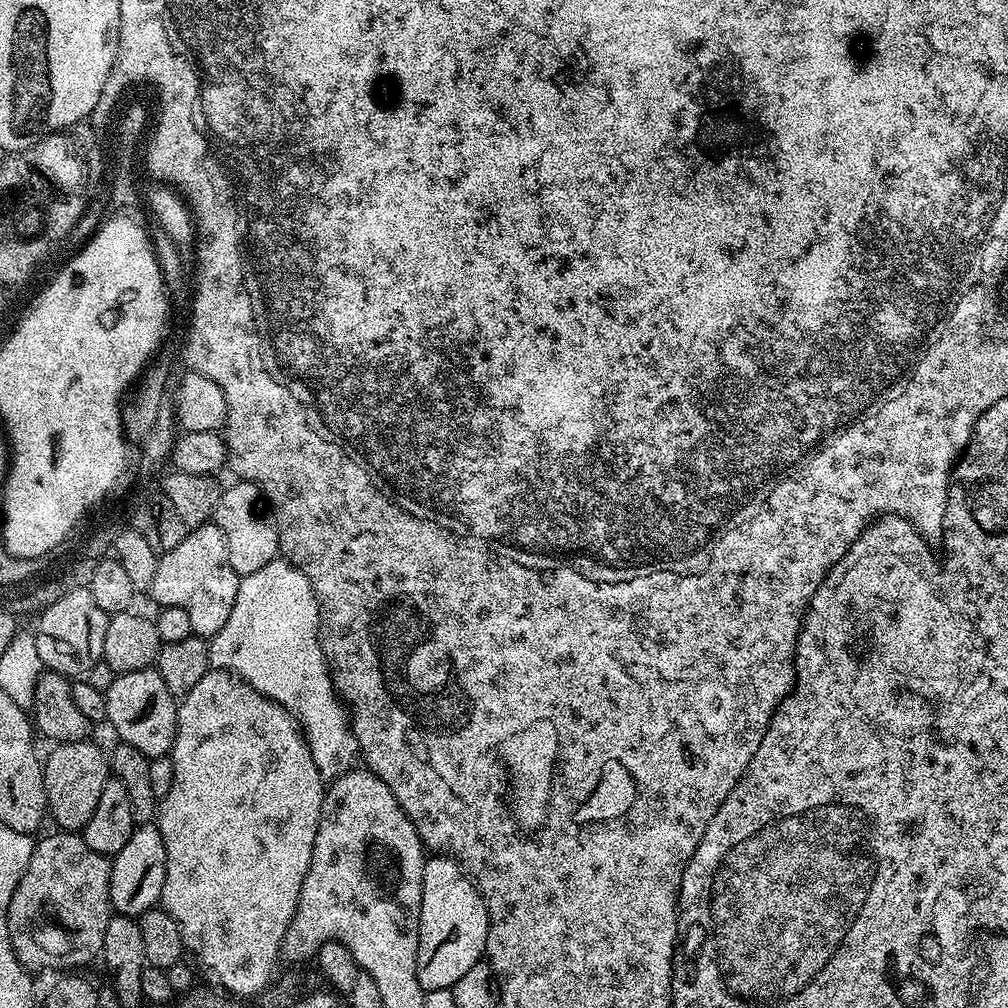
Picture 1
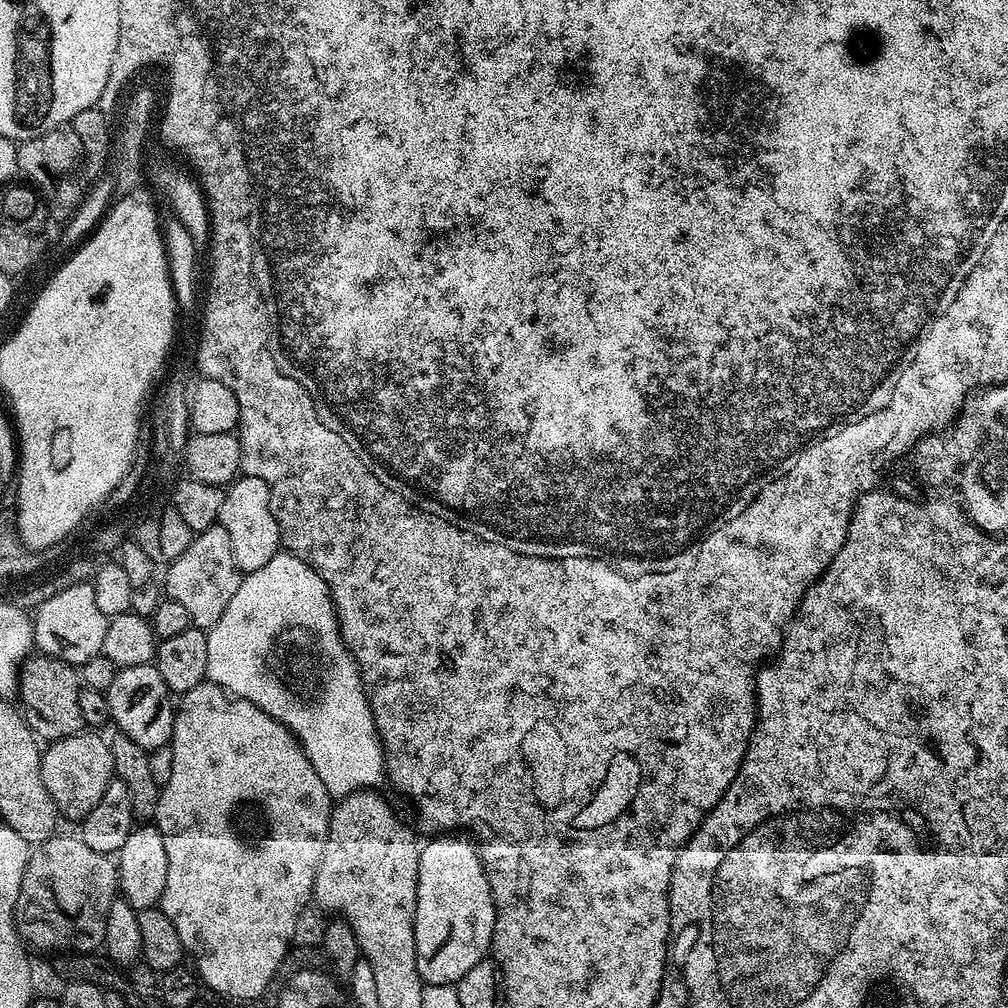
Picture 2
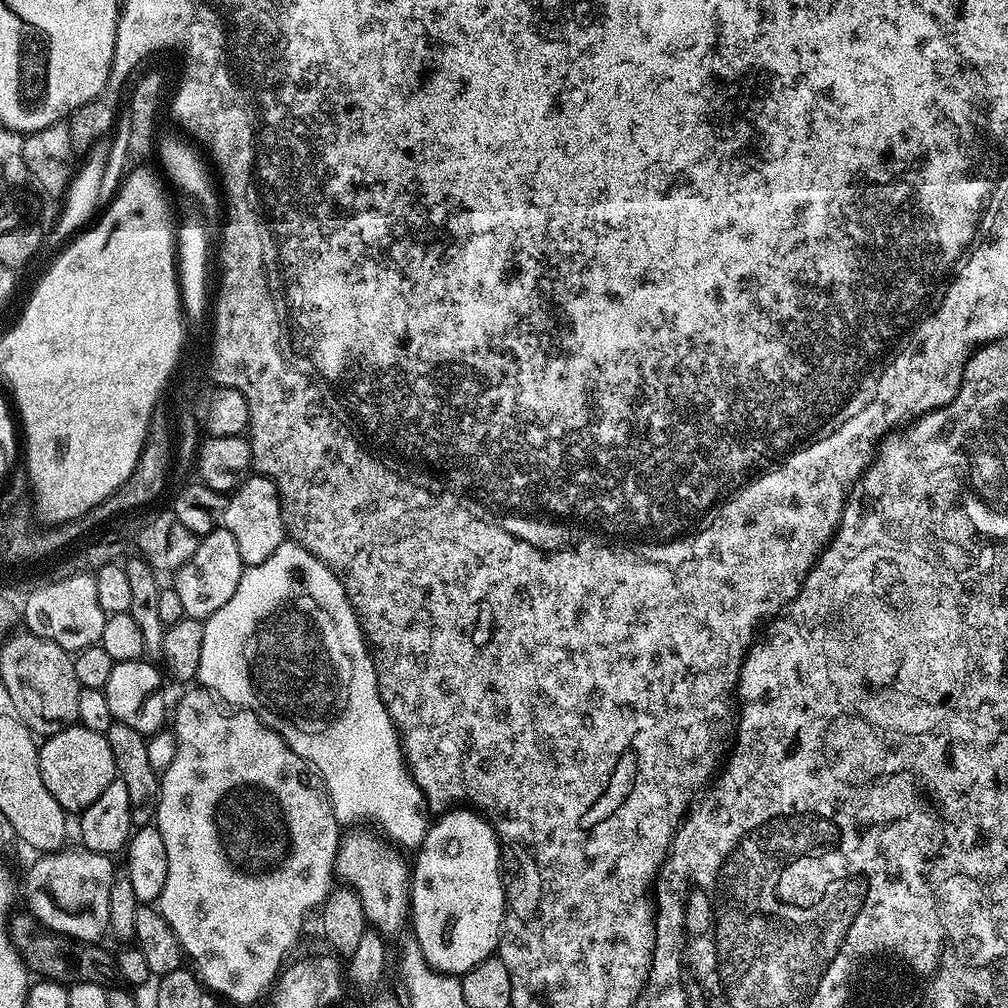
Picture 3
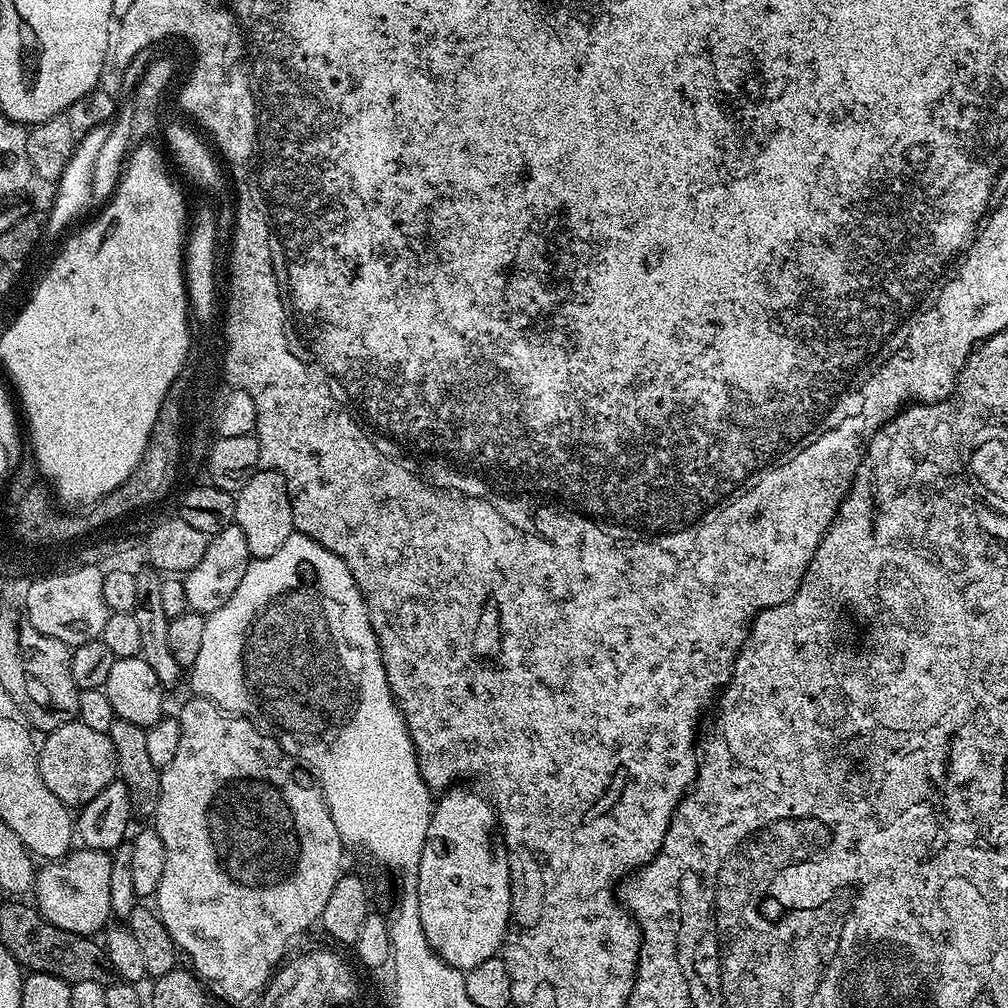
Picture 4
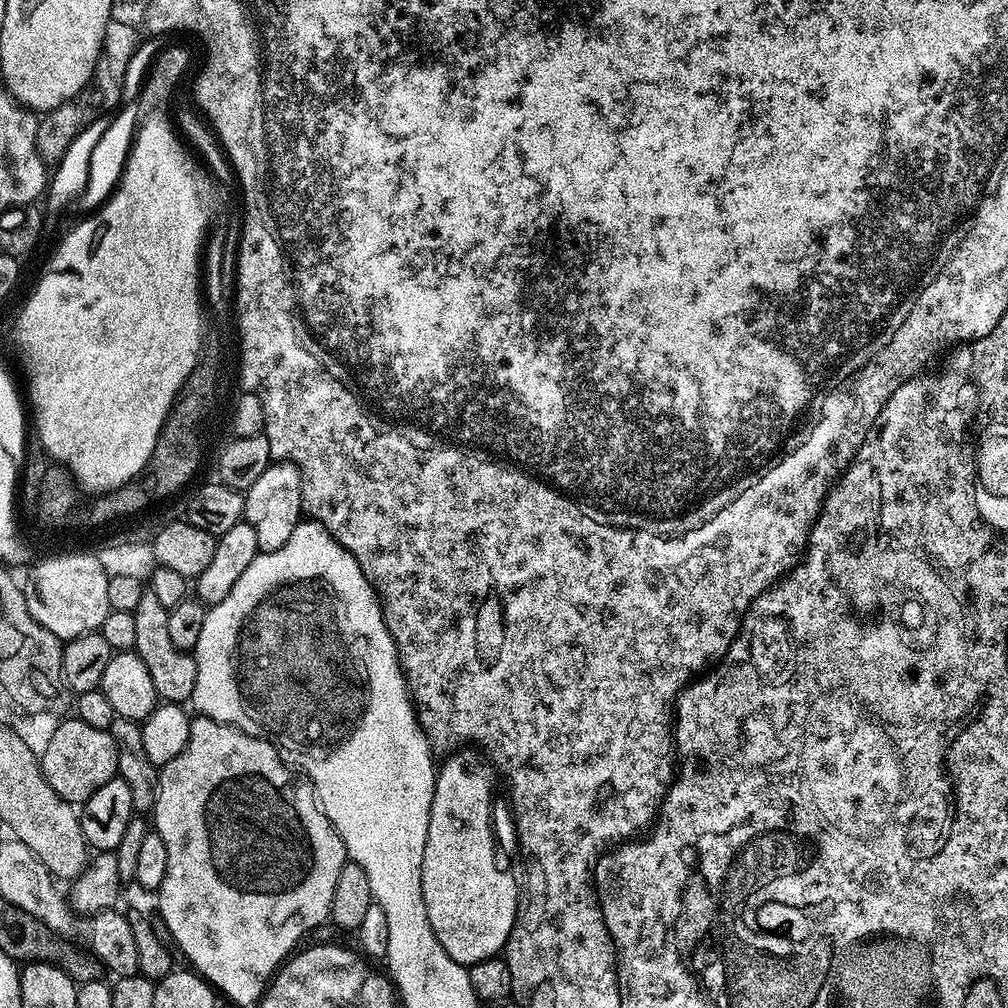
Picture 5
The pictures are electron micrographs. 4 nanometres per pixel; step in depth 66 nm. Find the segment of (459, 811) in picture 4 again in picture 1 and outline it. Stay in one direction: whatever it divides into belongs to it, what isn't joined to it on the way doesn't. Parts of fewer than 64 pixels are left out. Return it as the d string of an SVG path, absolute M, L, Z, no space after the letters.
M432 854L425 859L424 862L424 881L422 882L422 906L420 907L420 933L418 934L418 982L424 987L425 993L437 992L443 988L451 990L458 982L458 978L462 978L462 974L466 974L466 970L470 970L470 966L481 963L482 957L485 955L484 947L488 941L488 908L484 904L484 900L480 897L480 892L476 885L472 883L472 877L447 854Z

